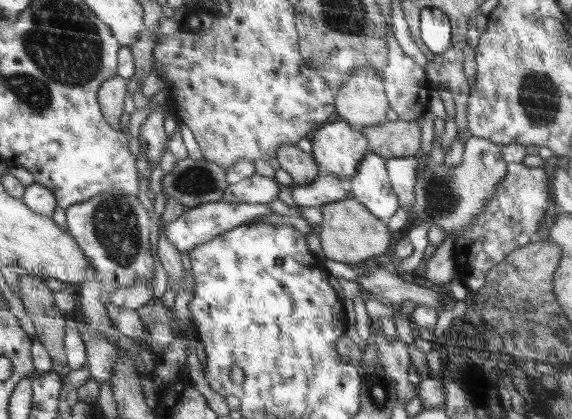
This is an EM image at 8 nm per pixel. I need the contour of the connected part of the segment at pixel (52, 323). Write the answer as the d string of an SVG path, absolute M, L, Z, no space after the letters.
M27 274L20 281L22 287L21 298L25 303L25 308L28 315L32 318L37 329L37 336L44 342L45 347L49 350L54 361L54 370L66 378L72 372L72 367L67 362L66 337L68 334L68 326L65 322L68 315L58 306L55 292L49 288L49 284L39 277Z

